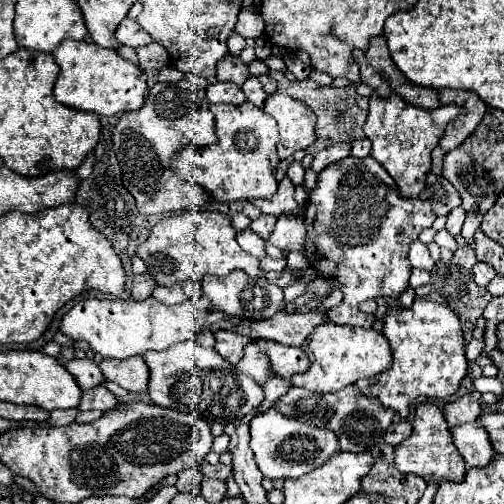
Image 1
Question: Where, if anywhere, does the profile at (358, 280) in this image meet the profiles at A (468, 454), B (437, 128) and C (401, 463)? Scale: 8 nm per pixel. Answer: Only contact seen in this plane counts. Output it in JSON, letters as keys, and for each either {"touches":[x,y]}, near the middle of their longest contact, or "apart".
{"A":"apart","B":{"touches":[392,179]},"C":"apart"}

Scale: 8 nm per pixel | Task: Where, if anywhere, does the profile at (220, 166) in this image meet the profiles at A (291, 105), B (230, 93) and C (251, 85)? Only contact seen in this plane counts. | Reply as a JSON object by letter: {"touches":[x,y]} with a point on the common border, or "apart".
{"A":{"touches":[278,130]},"B":{"touches":[227,103]},"C":{"touches":[253,104]}}

